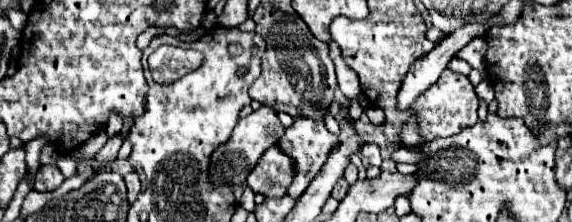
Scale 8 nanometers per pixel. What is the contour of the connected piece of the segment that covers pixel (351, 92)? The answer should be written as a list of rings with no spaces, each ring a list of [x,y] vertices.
[[[331,41],[328,43],[329,55],[334,62],[336,75],[338,75],[338,85],[342,89],[342,93],[350,99],[350,117],[354,121],[360,119],[362,109],[360,105],[356,105],[356,97],[360,95],[360,83],[358,83],[358,75],[344,63],[339,46]]]

